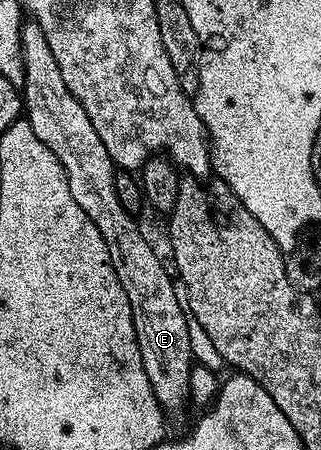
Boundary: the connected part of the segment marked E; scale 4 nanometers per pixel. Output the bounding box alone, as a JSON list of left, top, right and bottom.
[20,20,194,411]

